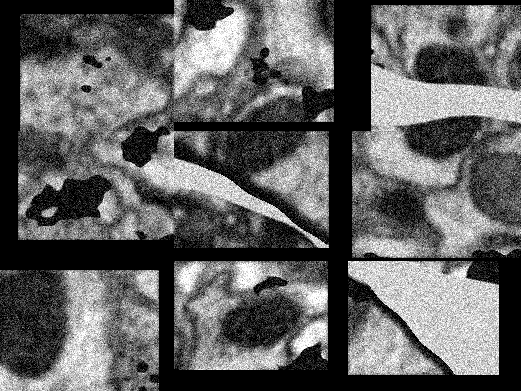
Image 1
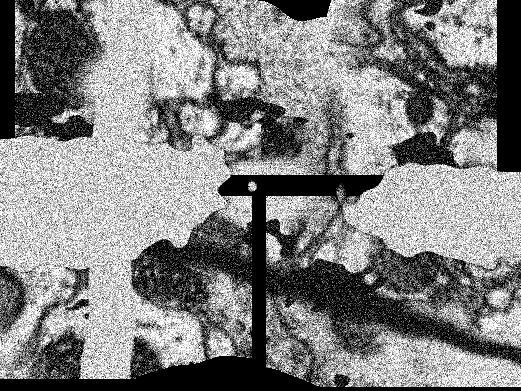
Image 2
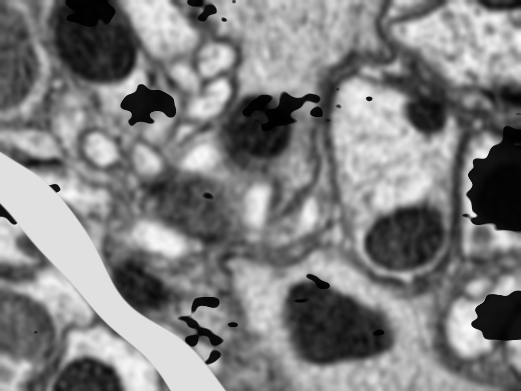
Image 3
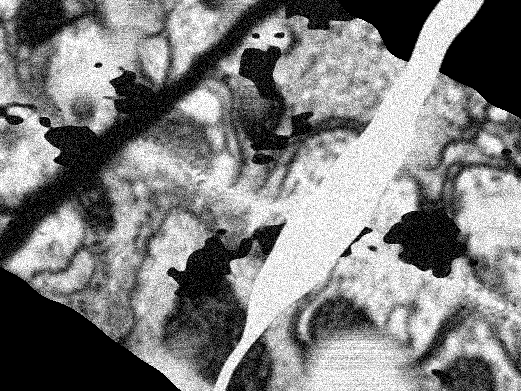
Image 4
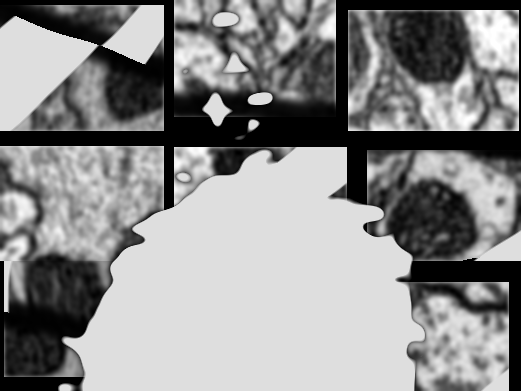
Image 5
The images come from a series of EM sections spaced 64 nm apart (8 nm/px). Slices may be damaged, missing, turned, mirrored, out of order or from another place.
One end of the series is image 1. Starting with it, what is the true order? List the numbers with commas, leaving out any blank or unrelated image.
1, 3, 5, 2, 4

